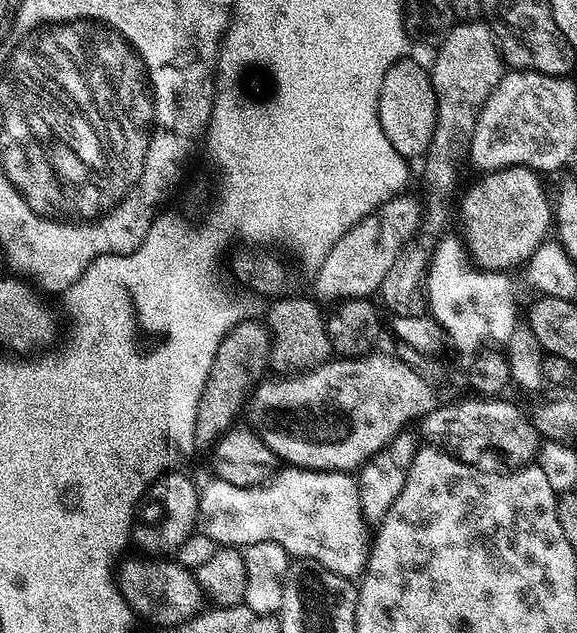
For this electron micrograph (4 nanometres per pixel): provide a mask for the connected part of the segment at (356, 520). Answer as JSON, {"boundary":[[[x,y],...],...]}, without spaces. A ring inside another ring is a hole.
{"boundary":[[[290,466],[281,470],[256,487],[231,485],[222,479],[210,478],[210,483],[206,487],[202,486],[199,491],[200,534],[211,537],[219,545],[236,549],[250,547],[259,541],[271,541],[275,545],[283,545],[286,553],[298,560],[309,561],[316,557],[317,564],[345,579],[356,580],[363,576],[369,564],[371,527],[361,507],[361,488],[358,480],[343,471],[305,471],[301,467]]]}

